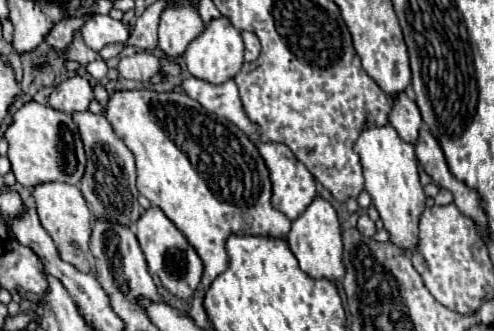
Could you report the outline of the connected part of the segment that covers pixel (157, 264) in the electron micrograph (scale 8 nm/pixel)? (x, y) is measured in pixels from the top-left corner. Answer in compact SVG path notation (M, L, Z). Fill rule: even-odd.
M150 206L136 220L136 238L146 256L148 270L156 274L174 296L186 300L198 290L202 280L202 270L204 270L202 260L192 248L192 244L186 240L186 236L172 224L172 220L166 218L166 214L158 206Z

